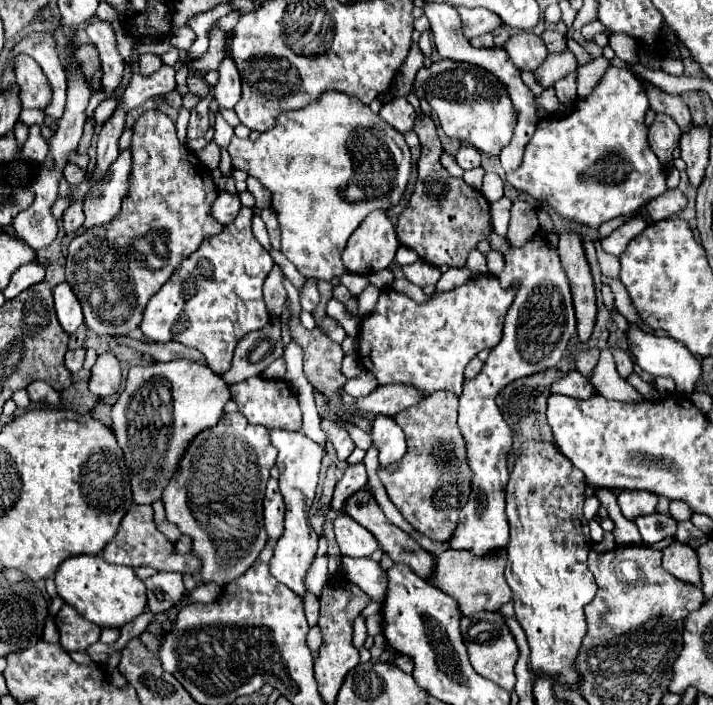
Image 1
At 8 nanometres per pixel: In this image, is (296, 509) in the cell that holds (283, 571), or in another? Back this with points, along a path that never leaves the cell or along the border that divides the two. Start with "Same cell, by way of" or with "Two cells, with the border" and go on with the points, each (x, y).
Same cell, by way of (290, 540)

